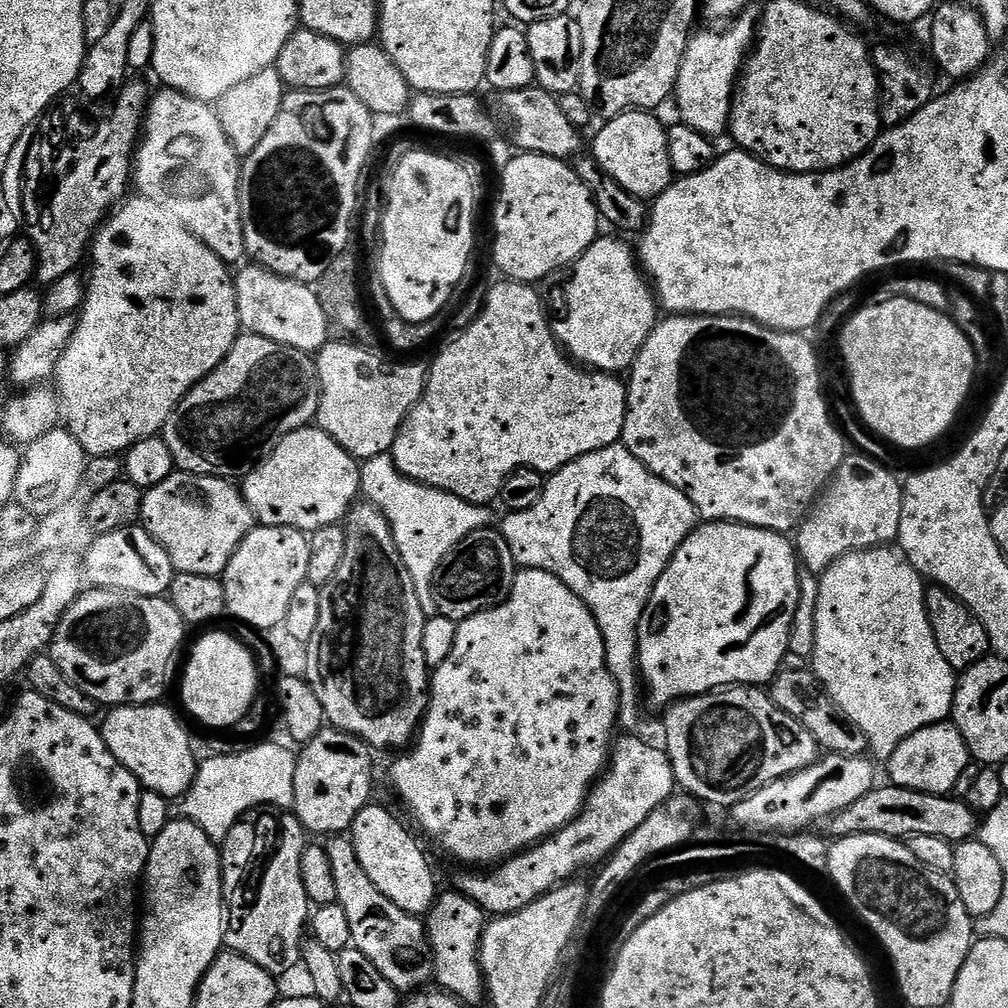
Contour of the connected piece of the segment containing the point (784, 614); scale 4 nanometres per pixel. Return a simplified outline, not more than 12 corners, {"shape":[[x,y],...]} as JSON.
{"shape":[[692,529],[638,626],[659,710],[768,686],[800,608],[793,541]]}

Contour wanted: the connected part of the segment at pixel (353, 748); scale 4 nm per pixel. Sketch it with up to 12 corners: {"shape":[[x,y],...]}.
{"shape":[[326,726],[299,751],[291,811],[347,833],[373,799],[373,753]]}

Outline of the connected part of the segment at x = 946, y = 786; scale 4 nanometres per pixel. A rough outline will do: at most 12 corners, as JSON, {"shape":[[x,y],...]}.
{"shape":[[955,724],[914,730],[886,761],[897,788],[946,796],[970,762]]}

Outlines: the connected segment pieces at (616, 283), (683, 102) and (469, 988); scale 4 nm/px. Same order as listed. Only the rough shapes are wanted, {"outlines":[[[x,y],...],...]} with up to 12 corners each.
{"outlines":[[[601,235],[571,265],[552,333],[624,374],[658,323],[637,253]],[[745,10],[697,31],[676,79],[679,119],[728,132],[732,94],[753,47]],[[459,890],[426,914],[434,980],[484,1004],[486,913]]]}

